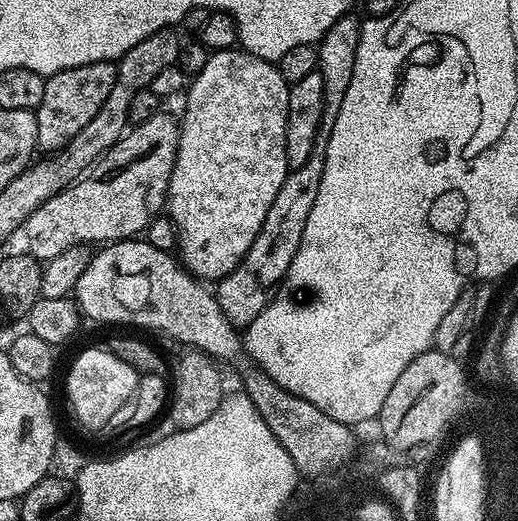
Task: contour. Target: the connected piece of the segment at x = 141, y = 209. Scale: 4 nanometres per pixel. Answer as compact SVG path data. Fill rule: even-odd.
M156 112L153 116L149 116L149 120L132 125L130 129L124 133L119 142L112 150L108 150L79 181L74 182L69 188L65 188L57 196L53 196L49 200L45 200L45 204L41 204L36 210L29 215L25 223L25 231L27 230L27 246L26 249L40 260L48 260L55 256L59 256L61 252L65 252L71 246L79 246L80 244L91 244L87 242L99 242L95 244L106 244L109 242L118 242L120 240L131 240L136 236L142 235L144 230L149 226L152 220L164 209L165 197L167 195L167 184L169 176L173 172L173 164L177 156L177 148L179 147L179 127L180 123L171 114L163 114L164 112Z

